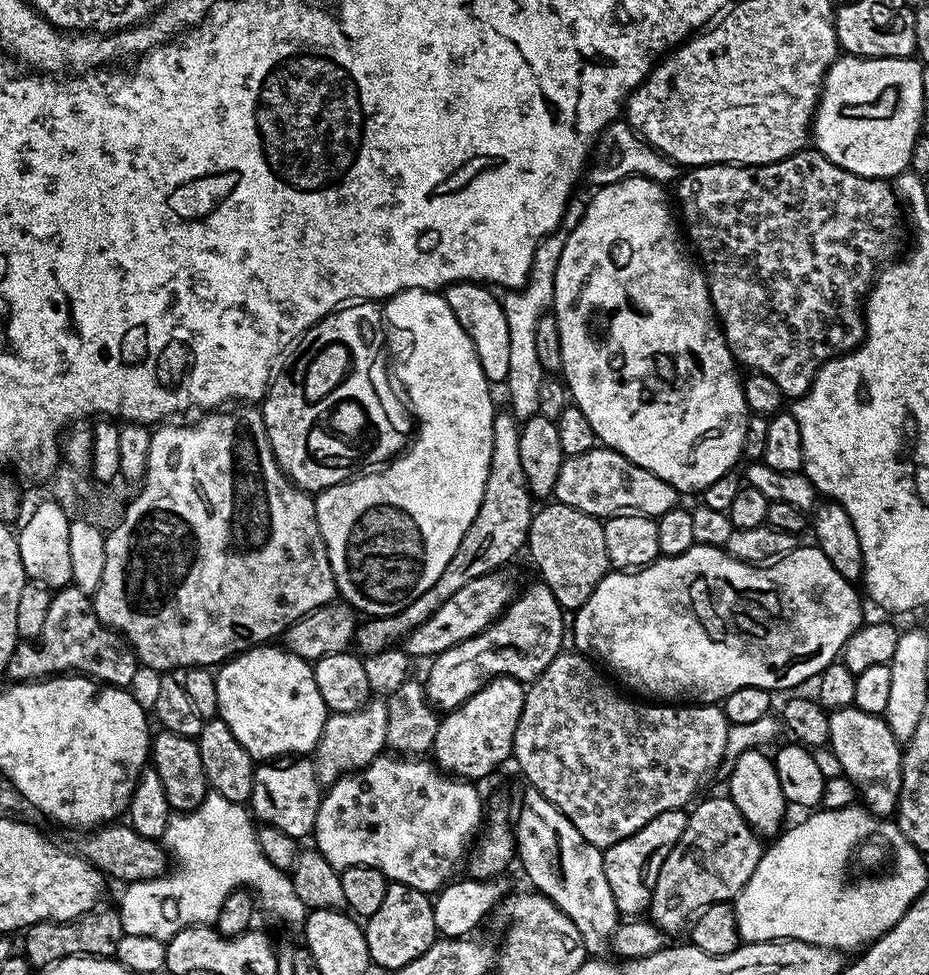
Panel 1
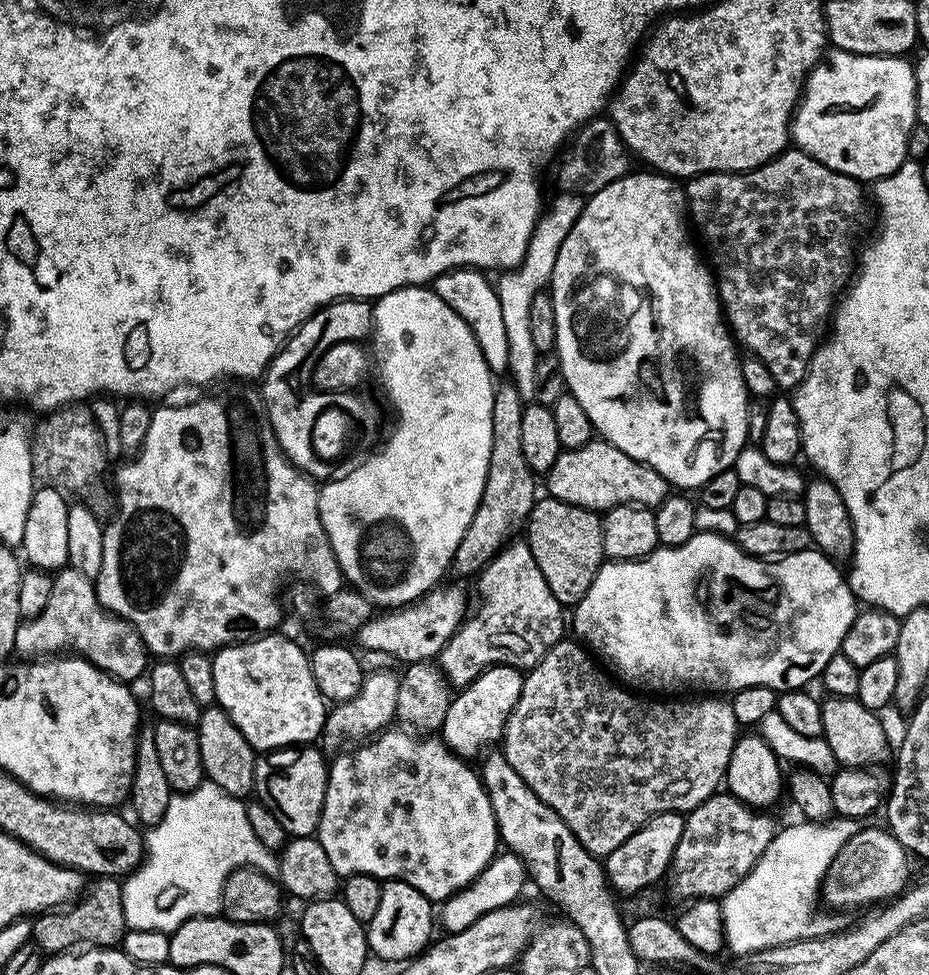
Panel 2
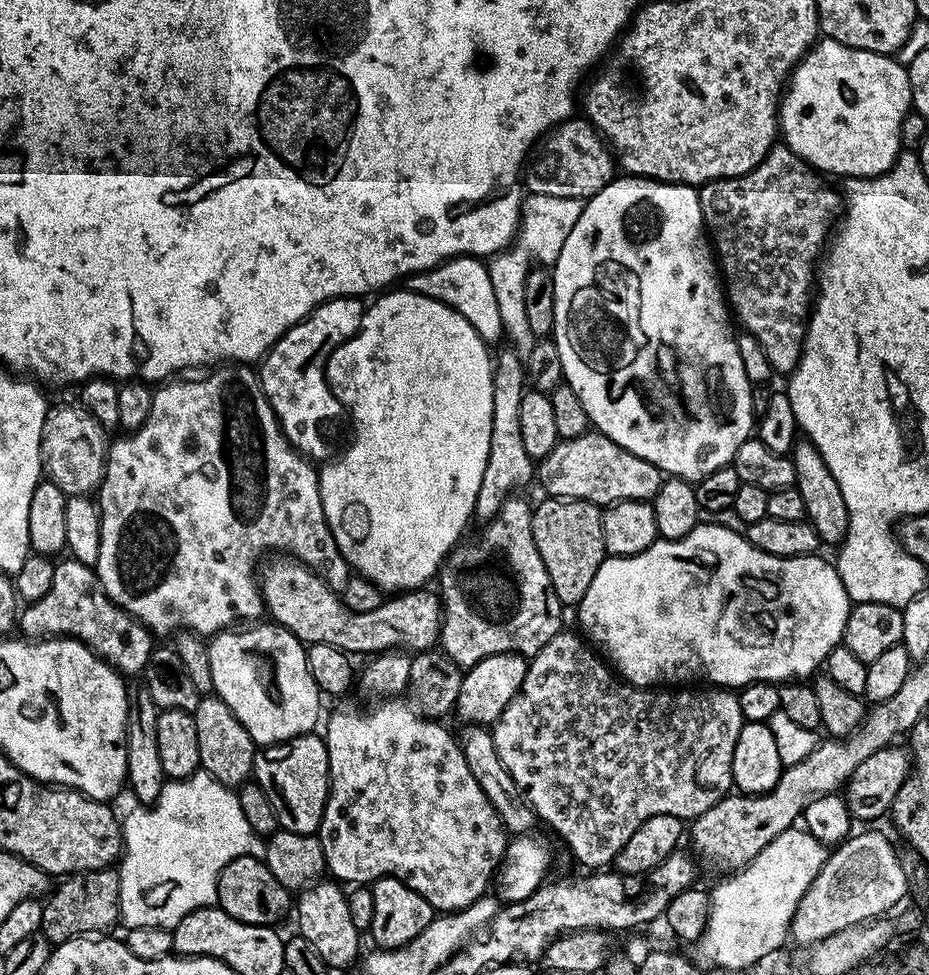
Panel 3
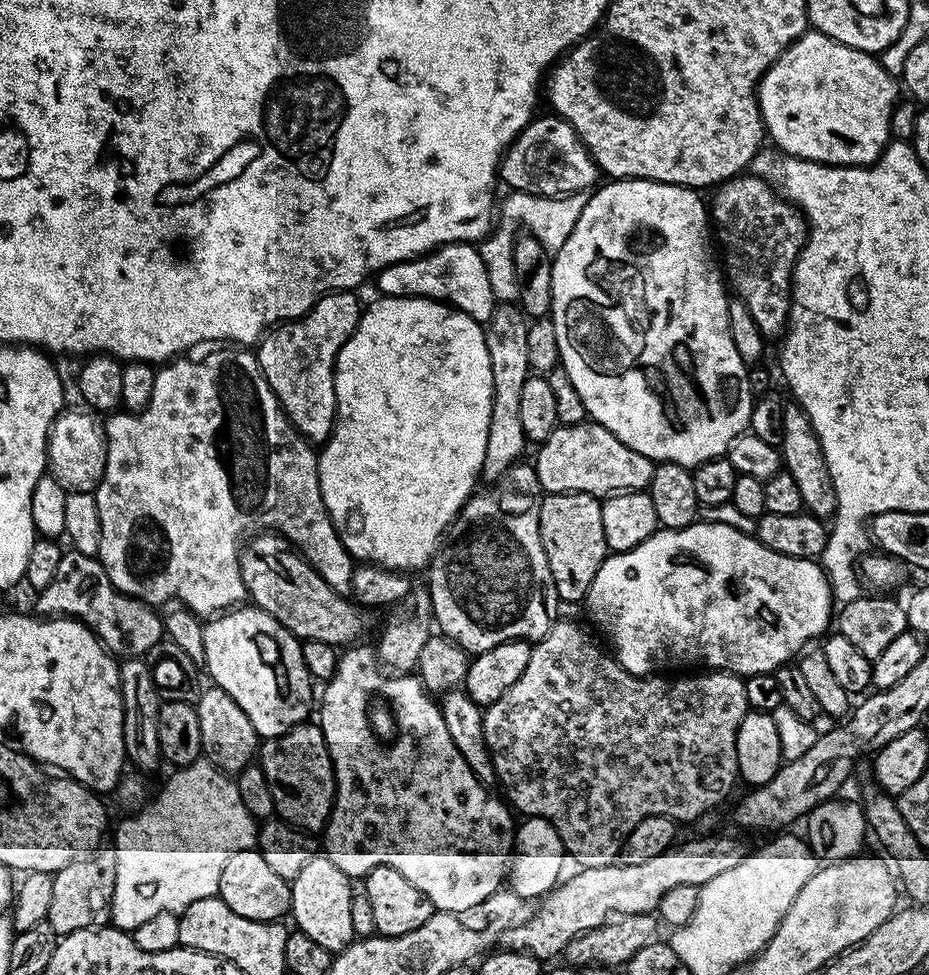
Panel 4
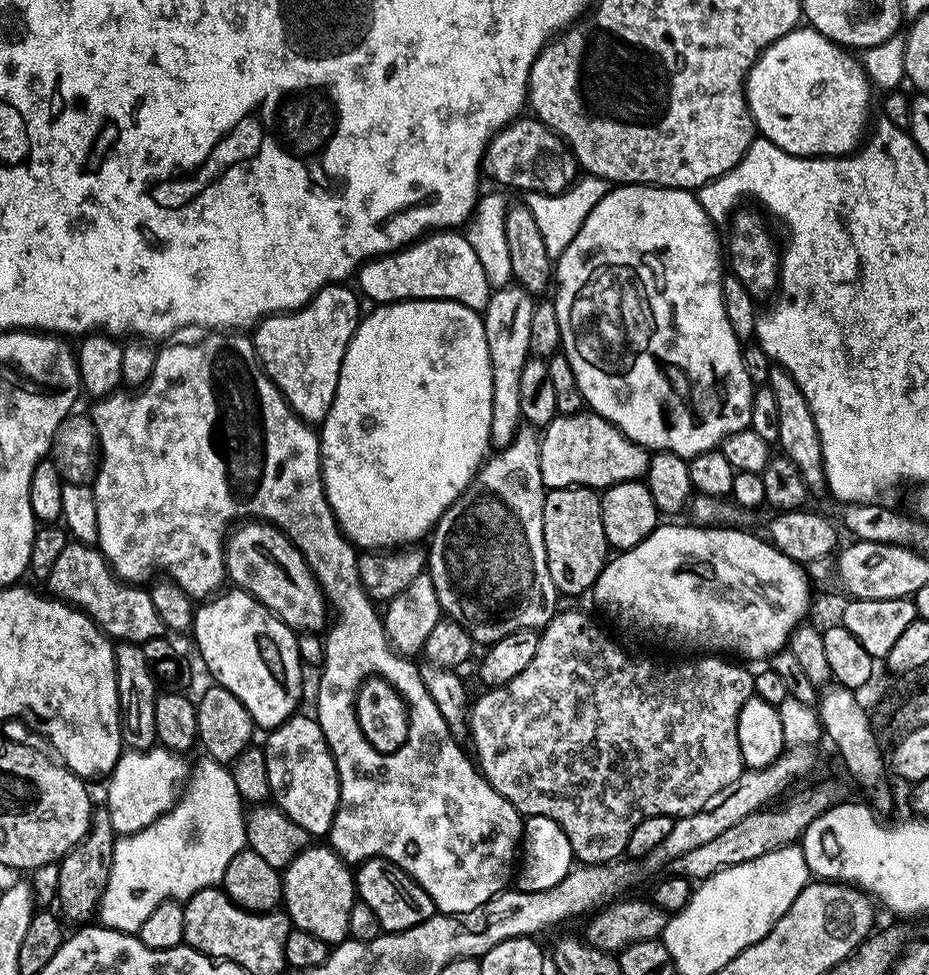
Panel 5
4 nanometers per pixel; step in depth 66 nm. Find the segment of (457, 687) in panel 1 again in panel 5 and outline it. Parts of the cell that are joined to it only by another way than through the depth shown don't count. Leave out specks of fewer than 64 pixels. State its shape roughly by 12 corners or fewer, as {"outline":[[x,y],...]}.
{"outline":[[541,433],[493,451],[430,533],[477,645],[543,630]]}

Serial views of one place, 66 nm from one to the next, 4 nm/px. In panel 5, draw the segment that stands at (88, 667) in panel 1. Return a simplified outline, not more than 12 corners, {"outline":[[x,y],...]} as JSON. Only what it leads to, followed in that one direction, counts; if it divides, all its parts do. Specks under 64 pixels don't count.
{"outline":[[69,542],[46,588],[113,642],[165,635],[151,591]]}

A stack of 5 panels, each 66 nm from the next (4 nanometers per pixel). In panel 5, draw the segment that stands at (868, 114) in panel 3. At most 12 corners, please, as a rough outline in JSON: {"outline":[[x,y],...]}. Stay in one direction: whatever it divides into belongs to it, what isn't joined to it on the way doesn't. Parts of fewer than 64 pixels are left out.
{"outline":[[810,26],[748,71],[763,139],[795,156],[847,156],[873,85]]}

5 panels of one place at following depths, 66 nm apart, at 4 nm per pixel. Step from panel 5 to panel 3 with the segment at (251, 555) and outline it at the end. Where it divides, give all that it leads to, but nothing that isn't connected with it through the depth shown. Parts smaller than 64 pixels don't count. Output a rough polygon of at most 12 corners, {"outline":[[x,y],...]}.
{"outline":[[287,554],[259,561],[267,615],[349,654],[437,647],[435,591],[350,610]]}

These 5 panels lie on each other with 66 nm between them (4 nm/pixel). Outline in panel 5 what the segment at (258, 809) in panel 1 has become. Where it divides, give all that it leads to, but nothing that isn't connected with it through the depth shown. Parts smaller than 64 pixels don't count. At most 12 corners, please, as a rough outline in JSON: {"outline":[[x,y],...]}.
{"outline":[[297,714],[263,741],[271,799],[327,837],[340,779],[318,722]]}

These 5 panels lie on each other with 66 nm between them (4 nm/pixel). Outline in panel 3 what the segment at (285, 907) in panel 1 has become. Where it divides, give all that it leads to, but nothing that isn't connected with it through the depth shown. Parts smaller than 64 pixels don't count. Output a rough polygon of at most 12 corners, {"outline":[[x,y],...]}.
{"outline":[[206,771],[122,820],[120,919],[169,930],[263,857]]}

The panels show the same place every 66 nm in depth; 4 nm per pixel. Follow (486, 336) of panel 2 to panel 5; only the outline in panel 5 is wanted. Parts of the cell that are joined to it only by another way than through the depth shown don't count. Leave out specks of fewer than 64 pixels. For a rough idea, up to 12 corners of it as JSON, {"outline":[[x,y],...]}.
{"outline":[[437,230],[360,265],[376,306],[494,291],[467,235]]}

